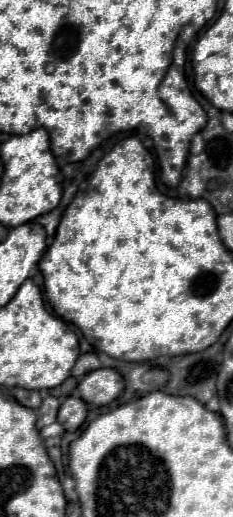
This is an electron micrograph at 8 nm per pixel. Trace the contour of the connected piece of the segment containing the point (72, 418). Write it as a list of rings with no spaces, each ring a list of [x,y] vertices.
[[[67,397],[61,407],[59,407],[59,415],[57,421],[67,429],[67,431],[77,431],[81,427],[81,423],[87,417],[87,405],[83,399],[79,397]]]

